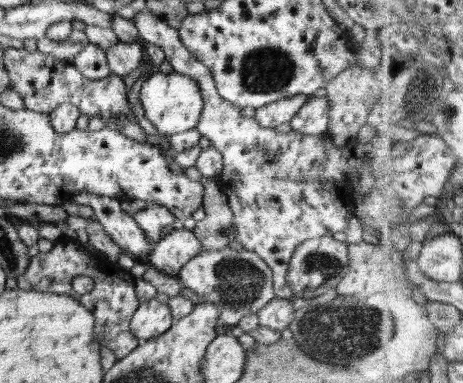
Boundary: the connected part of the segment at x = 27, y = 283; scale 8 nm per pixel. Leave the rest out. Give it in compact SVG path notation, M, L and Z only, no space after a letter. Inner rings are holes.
M62 236L54 242L49 252L39 252L31 258L31 262L27 264L27 270L17 276L17 288L64 294L79 300L95 316L97 340L109 347L116 356L116 361L119 361L126 358L125 356L140 343L130 332L130 322L140 306L135 292L136 280L130 271L121 269L118 263L102 259L91 249L82 246L78 240ZM76 276L93 278L93 290L83 295L75 292L71 282Z

